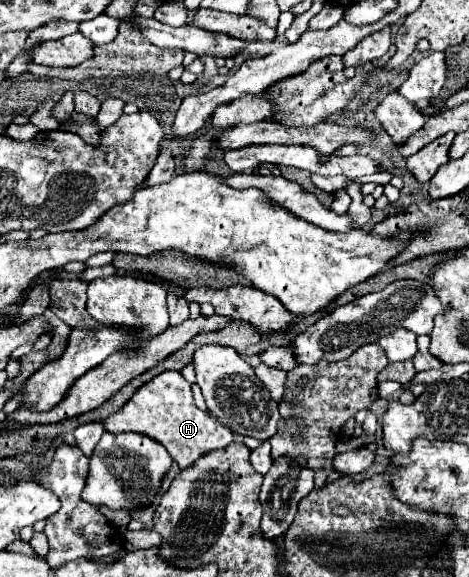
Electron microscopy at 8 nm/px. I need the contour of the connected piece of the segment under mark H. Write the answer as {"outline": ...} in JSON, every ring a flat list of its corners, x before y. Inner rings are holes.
{"outline":[[179,371,159,373,157,377,141,385,117,413,113,413,103,421,103,427,105,431,111,431,115,435,125,431,139,431,157,439,179,463,181,469,187,469,201,455,213,449,227,447,235,439,233,433,223,423,219,423,209,411,201,411,193,403,191,385,183,379]]}

